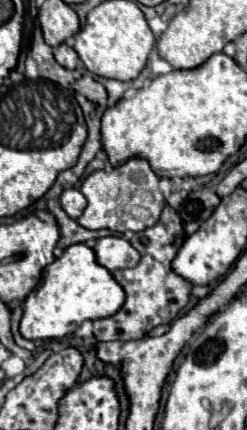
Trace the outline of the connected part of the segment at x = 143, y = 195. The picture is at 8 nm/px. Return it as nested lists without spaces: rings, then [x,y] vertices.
[[[131,158],[115,168],[115,172],[93,172],[81,184],[81,192],[87,198],[87,208],[77,222],[87,230],[107,228],[121,234],[127,230],[143,232],[157,222],[163,206],[167,204],[157,184],[159,178],[153,174],[153,170],[149,170],[149,164],[143,158]]]

